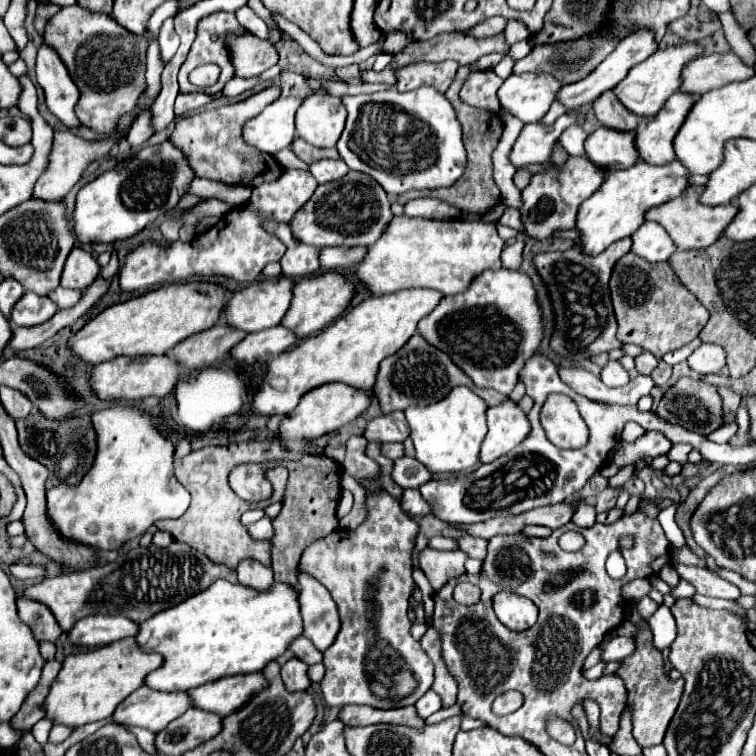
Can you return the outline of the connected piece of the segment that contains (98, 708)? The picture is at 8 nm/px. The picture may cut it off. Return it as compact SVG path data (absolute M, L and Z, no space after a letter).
M134 637L104 645L94 651L68 655L58 677L52 681L50 693L42 703L44 717L52 723L62 723L68 727L80 727L98 719L108 719L118 703L122 703L132 691L142 687L146 675L160 667L160 663L162 657L156 653L140 651Z

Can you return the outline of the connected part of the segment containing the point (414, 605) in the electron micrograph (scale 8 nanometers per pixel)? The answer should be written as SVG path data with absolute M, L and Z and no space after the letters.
M416 587L410 595L410 607L408 607L408 617L412 623L422 623L424 621L424 611L422 611L422 591Z

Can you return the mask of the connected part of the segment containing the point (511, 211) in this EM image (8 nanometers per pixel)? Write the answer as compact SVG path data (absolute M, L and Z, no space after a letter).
M507 207L499 219L499 223L515 228L518 232L523 233L522 215L515 208Z

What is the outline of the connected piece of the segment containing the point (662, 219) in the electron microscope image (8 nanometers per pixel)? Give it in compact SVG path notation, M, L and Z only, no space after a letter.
M688 187L688 191L684 191L680 197L670 199L650 211L646 211L646 221L656 221L660 223L666 233L670 235L670 239L676 243L678 249L706 249L710 247L720 235L722 231L728 227L728 223L734 219L738 207L734 205L716 205L716 207L708 207L698 203L698 195L702 193L704 187Z

